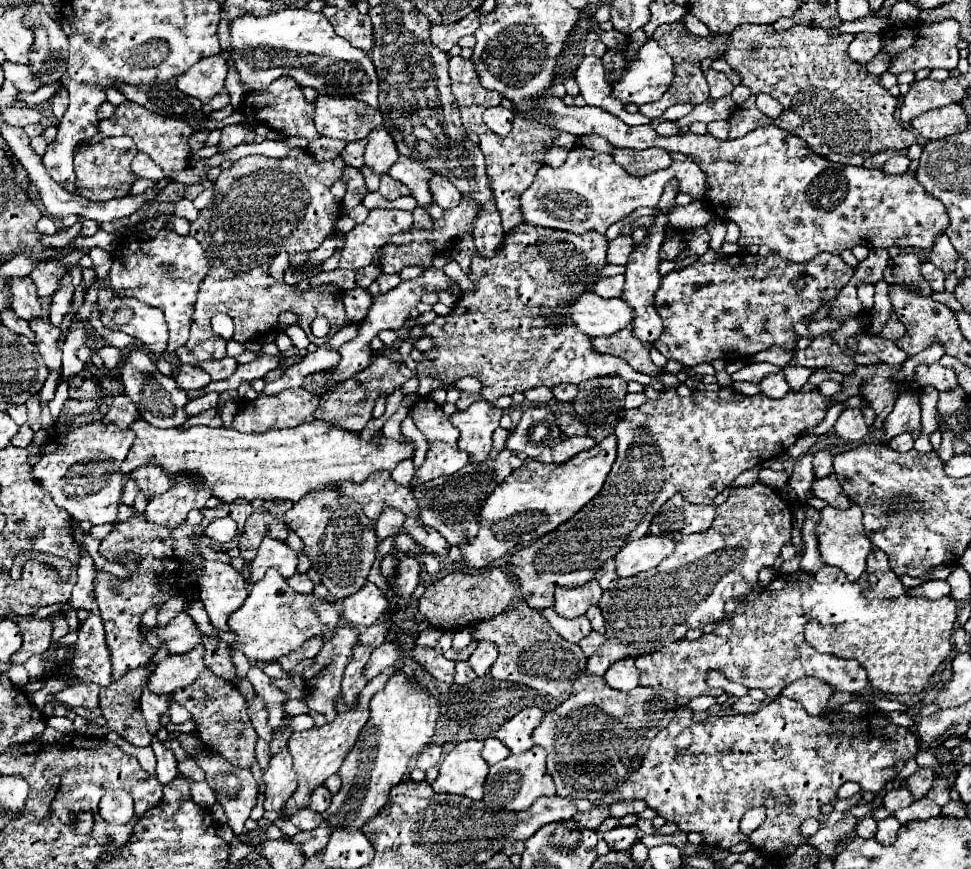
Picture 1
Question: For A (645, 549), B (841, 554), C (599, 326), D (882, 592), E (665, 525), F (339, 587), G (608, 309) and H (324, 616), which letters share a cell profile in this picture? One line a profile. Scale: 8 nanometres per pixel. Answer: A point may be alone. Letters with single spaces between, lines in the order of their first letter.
A
B
C G
D
E
F
H

